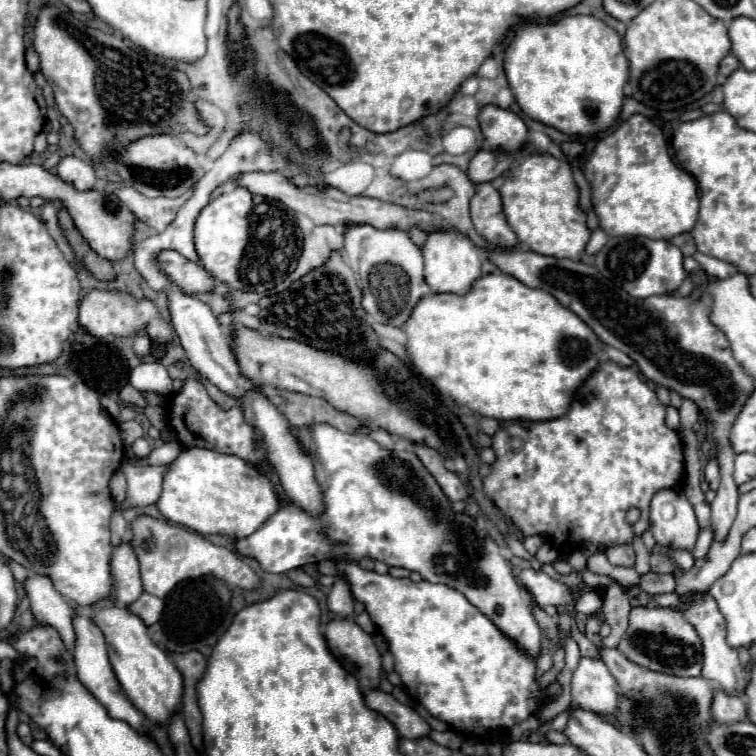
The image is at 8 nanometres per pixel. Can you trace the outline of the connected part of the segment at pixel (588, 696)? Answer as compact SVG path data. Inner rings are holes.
M582 658L572 678L572 706L618 716L616 680L602 660Z

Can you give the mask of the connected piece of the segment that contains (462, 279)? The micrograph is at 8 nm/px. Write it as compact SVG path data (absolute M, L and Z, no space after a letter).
M456 230L428 234L426 244L422 246L422 256L424 256L424 276L434 294L440 294L440 292L466 294L474 286L474 282L480 280L482 276L480 250L470 242L466 234L460 234Z

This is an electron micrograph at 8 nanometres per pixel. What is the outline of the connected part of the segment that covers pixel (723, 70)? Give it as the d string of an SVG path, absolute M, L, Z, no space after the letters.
M728 54L728 56L720 62L720 72L718 72L718 74L720 74L722 78L728 78L728 76L730 76L734 70L738 70L738 68L740 68L740 60L738 60L736 56Z

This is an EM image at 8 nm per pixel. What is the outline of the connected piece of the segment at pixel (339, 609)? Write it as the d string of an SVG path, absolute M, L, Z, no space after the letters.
M342 574L336 576L336 582L328 594L328 608L340 616L350 616L354 610L354 598L352 598L350 586Z

